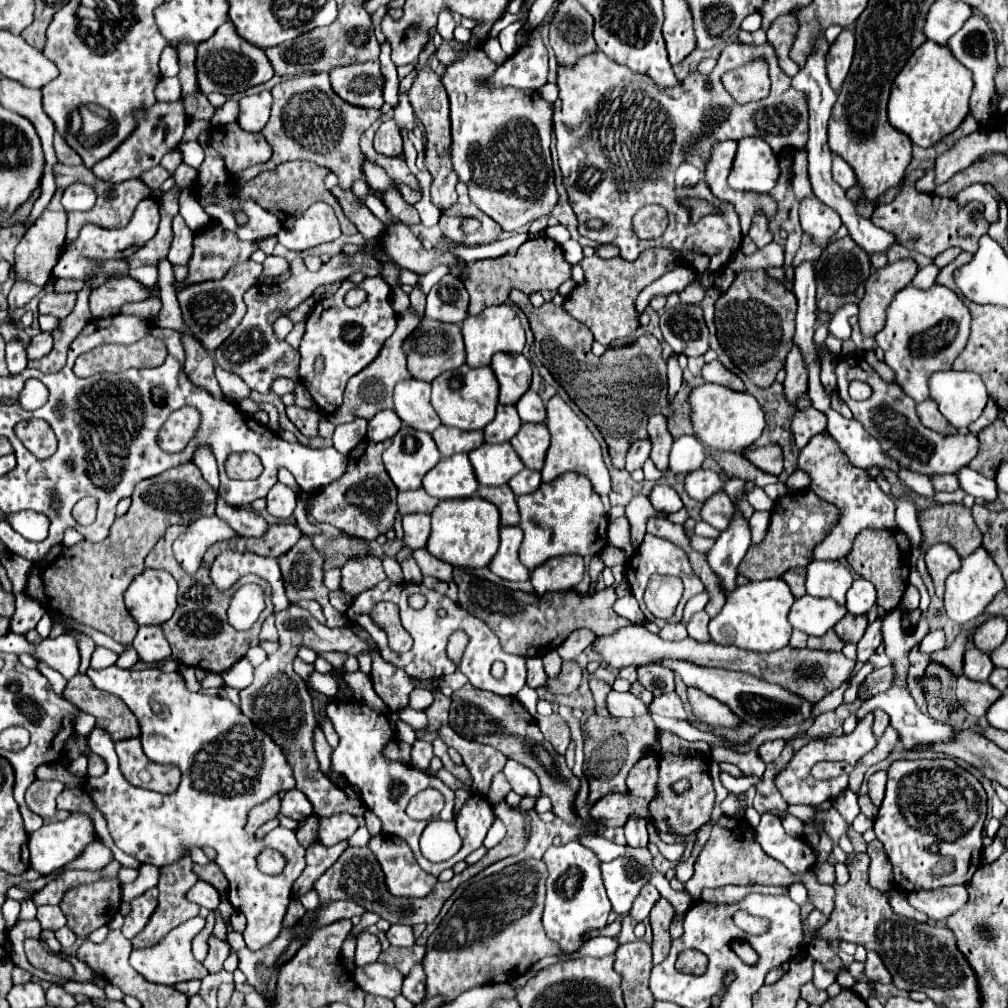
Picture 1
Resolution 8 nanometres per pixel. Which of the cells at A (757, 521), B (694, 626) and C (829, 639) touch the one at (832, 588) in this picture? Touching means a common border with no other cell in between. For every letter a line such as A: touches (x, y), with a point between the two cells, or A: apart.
A: apart
B: apart
C: apart

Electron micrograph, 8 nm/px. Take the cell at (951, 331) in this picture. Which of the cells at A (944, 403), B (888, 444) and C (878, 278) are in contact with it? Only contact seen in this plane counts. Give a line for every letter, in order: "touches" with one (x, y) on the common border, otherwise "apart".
A: touches (930, 375)
B: touches (905, 392)
C: touches (887, 308)

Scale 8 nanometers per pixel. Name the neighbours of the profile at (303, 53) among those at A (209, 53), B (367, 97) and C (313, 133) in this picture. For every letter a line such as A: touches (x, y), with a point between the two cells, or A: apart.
A: touches (269, 61)
B: touches (352, 63)
C: touches (307, 73)

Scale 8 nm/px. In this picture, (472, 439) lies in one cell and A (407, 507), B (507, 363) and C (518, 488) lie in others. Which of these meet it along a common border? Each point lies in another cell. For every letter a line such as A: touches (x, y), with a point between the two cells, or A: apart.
A: apart
B: apart
C: apart

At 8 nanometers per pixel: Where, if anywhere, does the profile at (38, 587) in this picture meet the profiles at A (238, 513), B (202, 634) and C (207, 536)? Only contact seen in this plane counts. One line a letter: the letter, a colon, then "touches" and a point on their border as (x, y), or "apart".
A: touches (215, 505)
B: touches (160, 539)
C: touches (200, 518)

